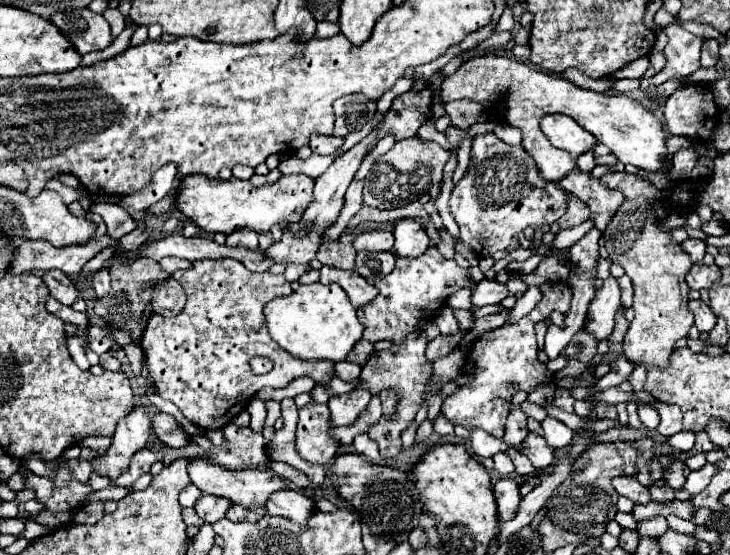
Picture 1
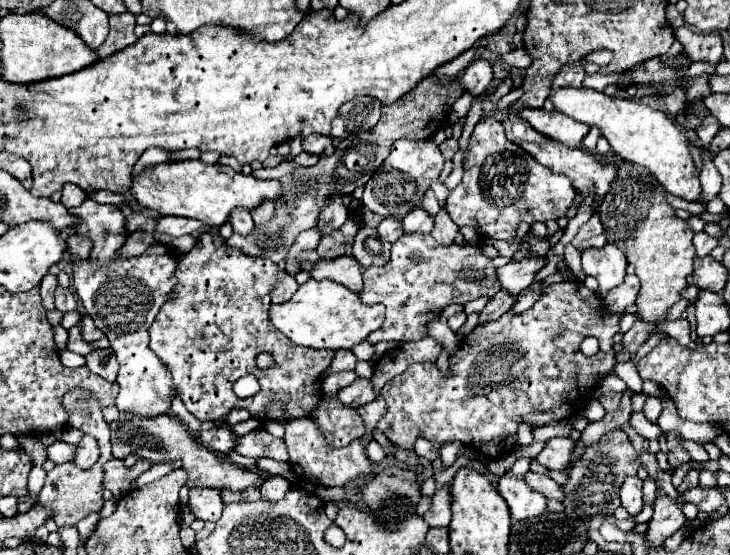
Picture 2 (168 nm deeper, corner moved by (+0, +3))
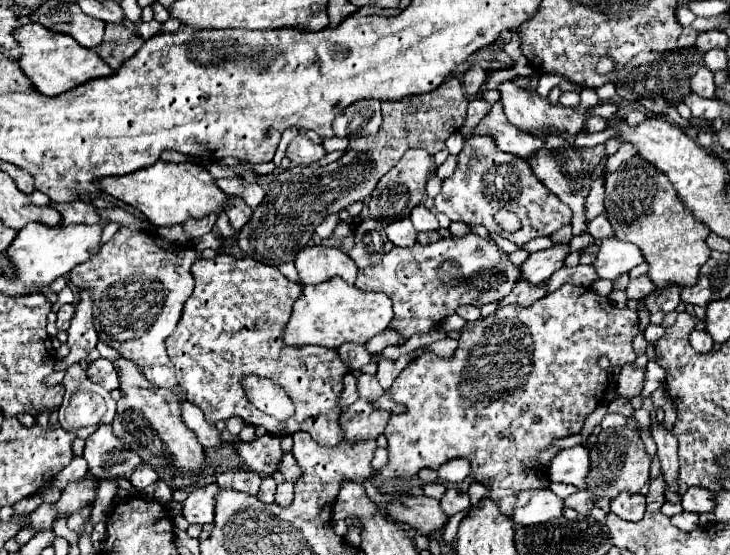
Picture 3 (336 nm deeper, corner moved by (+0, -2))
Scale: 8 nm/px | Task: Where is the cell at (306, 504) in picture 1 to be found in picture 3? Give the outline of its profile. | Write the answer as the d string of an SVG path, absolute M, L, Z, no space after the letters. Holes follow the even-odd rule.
M271 476L263 478L263 484L261 484L261 490L259 490L257 498L265 504L271 504L275 500L275 486L277 486L277 482Z

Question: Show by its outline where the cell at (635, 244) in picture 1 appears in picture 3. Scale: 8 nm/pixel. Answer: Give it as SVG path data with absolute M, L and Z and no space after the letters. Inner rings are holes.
M635 156L621 164L617 172L609 174L605 178L605 214L613 226L615 238L631 242L643 252L643 258L649 264L647 276L655 284L655 292L669 286L687 288L697 282L699 268L711 254L705 246L709 230L681 206L677 192L655 166L649 166L649 162Z

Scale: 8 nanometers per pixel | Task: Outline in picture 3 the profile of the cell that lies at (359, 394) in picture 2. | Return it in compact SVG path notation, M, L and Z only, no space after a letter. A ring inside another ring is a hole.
M361 374L357 378L357 390L359 390L359 398L365 398L369 402L375 402L377 398L383 396L383 388L379 386L377 378L371 376L371 374Z

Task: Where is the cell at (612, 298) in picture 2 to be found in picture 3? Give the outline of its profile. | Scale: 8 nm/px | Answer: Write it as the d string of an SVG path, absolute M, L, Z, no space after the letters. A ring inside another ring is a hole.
M641 276L641 278L635 278L629 282L625 294L629 300L641 300L641 298L649 296L649 290L653 290L653 284L649 282L649 278Z

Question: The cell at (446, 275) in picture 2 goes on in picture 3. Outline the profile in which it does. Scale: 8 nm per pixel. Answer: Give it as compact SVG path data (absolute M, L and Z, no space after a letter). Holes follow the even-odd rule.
M467 234L463 238L441 238L439 242L421 246L415 242L415 246L407 248L393 248L377 266L369 266L365 270L359 270L355 286L365 290L365 292L383 292L393 300L393 320L389 324L391 330L399 332L405 340L411 338L413 334L425 334L433 328L437 328L447 316L451 316L459 306L463 304L473 304L477 308L489 304L489 302L499 302L503 296L511 292L515 286L519 266L513 266L509 262L509 256L497 248L493 240L483 240L475 234Z

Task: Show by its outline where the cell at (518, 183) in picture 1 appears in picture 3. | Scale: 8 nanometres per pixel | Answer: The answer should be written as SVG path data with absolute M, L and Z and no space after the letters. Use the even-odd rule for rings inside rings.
M471 136L465 140L459 152L459 164L453 176L443 180L441 192L435 196L435 208L449 216L453 222L465 222L469 226L485 226L489 232L501 234L515 244L525 244L537 236L551 236L559 228L571 222L571 210L563 204L547 186L533 174L527 160L505 154L493 142L493 136ZM505 208L515 212L521 220L521 228L515 234L501 232L493 220L493 214Z

